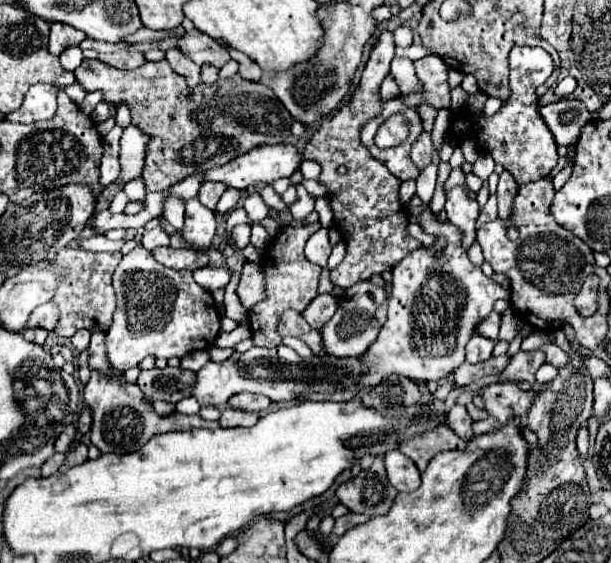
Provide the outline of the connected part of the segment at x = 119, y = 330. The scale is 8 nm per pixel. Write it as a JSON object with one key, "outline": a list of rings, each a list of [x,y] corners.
{"outline":[[[136,246],[120,260],[114,272],[114,290],[118,298],[118,308],[114,312],[114,322],[106,332],[106,358],[114,372],[124,372],[132,366],[138,366],[138,362],[146,356],[168,360],[174,356],[184,358],[186,354],[196,350],[208,350],[214,346],[214,340],[220,334],[220,314],[216,310],[212,294],[194,282],[192,272],[178,272],[162,266],[154,260],[152,252],[144,250],[142,246]]]}

